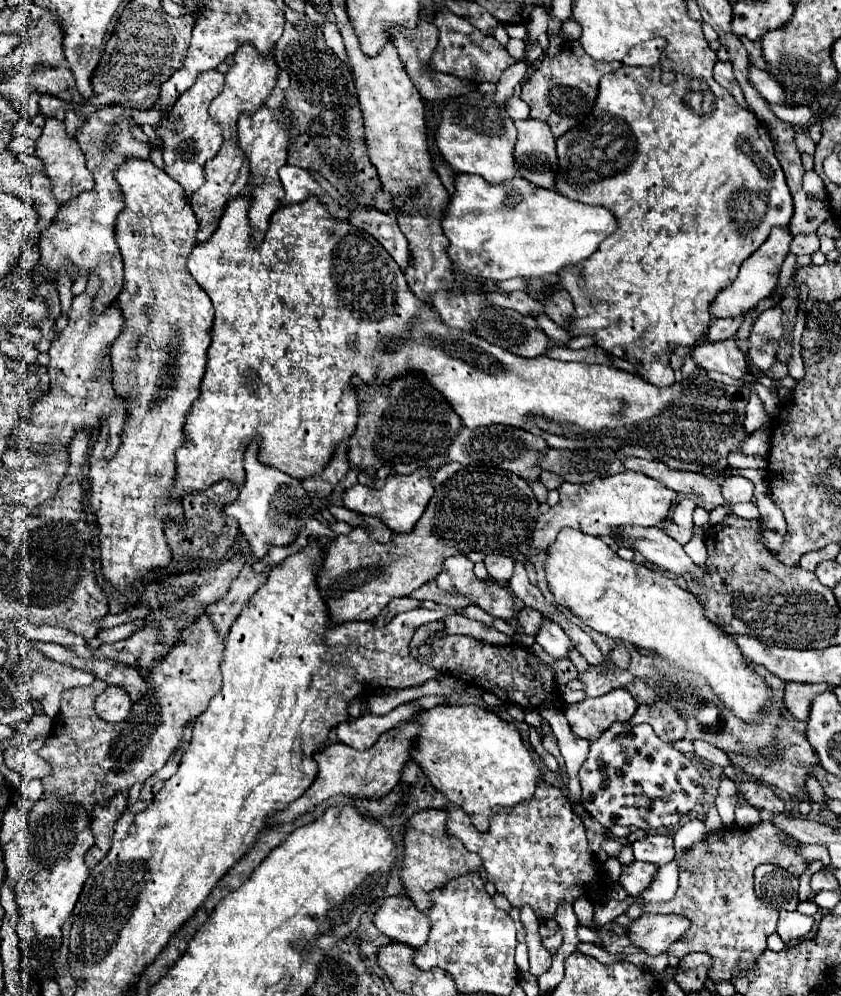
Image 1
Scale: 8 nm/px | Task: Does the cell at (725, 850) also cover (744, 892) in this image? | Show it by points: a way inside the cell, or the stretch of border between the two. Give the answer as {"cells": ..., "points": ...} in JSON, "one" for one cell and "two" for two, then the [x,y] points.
{"cells":"one","points":[[735,849]]}

